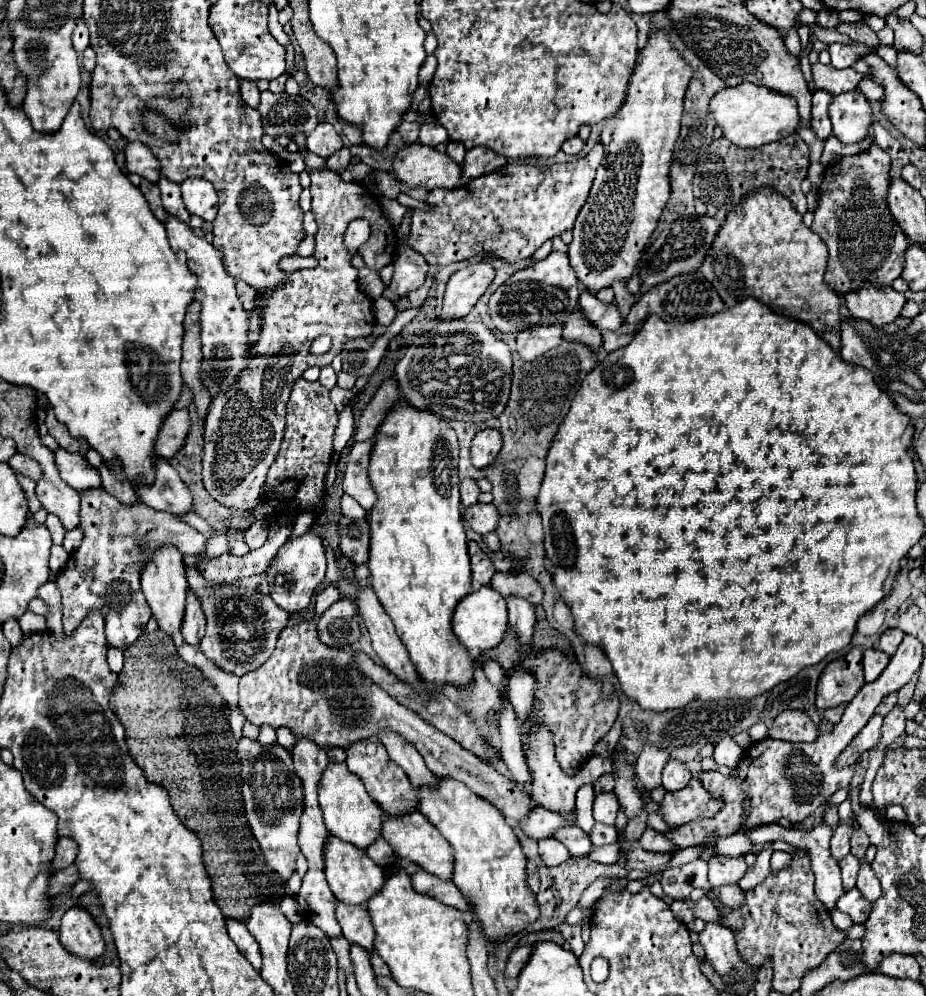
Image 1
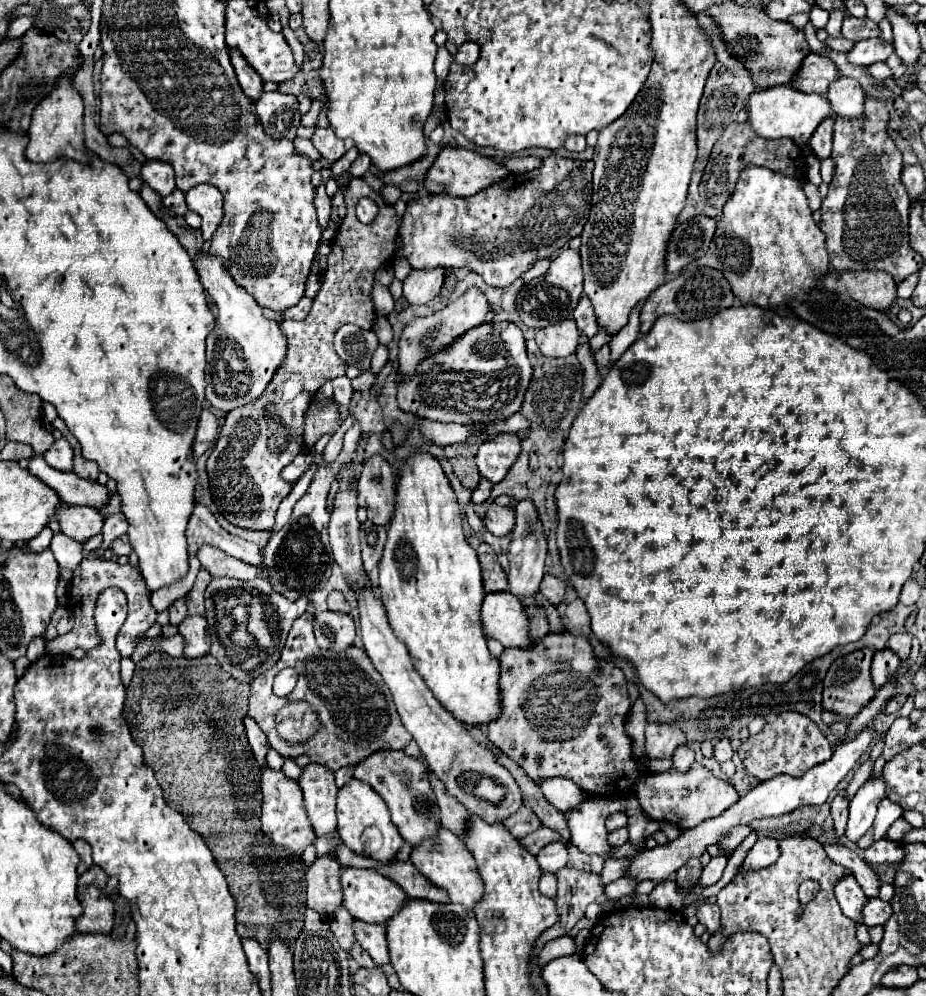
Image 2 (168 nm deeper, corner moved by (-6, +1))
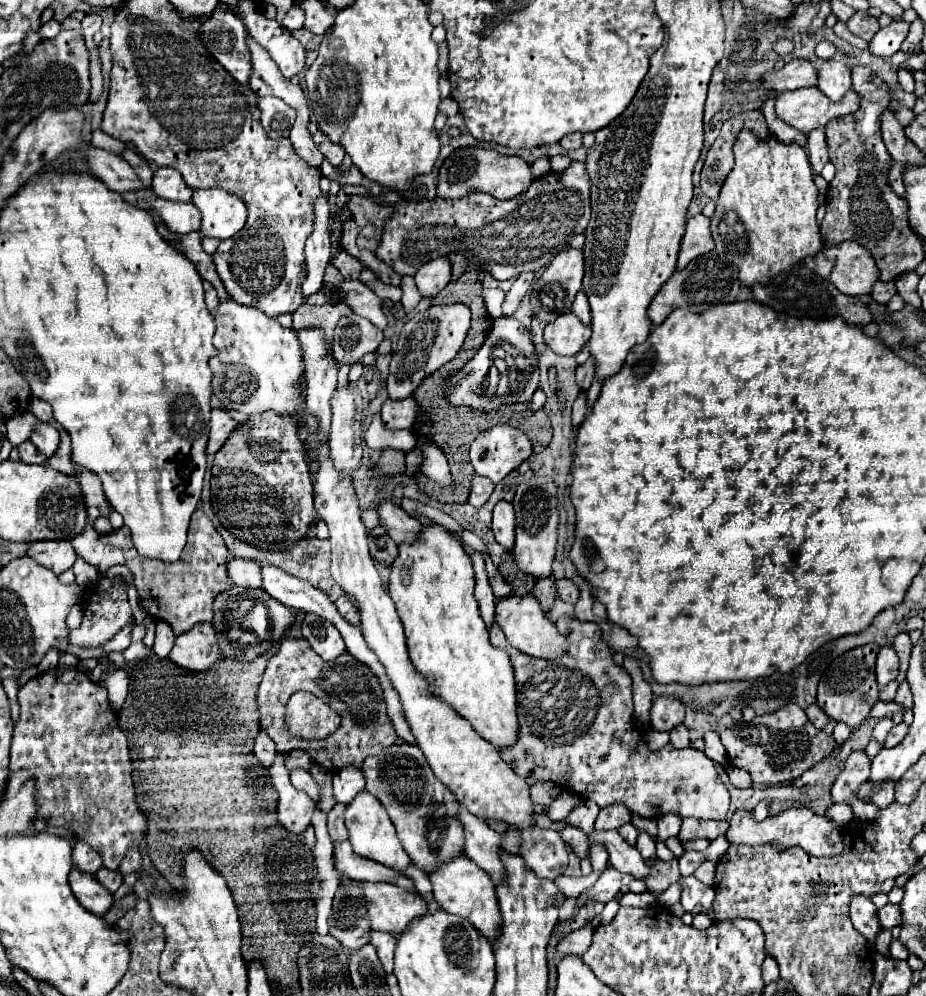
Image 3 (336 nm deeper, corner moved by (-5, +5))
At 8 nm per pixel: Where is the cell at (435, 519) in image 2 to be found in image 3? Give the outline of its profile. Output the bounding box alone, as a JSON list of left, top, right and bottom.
[388,524,516,750]

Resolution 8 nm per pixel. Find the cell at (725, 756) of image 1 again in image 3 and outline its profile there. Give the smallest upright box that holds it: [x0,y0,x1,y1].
[704,732,726,764]

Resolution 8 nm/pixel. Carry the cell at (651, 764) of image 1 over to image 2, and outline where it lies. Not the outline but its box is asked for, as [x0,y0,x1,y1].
[645,722,685,758]

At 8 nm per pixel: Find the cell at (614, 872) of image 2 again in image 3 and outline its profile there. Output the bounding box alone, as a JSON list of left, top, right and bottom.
[590,844,609,874]

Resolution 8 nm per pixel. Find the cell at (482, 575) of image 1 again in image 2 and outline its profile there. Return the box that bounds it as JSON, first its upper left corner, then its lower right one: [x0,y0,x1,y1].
[477,542,509,592]

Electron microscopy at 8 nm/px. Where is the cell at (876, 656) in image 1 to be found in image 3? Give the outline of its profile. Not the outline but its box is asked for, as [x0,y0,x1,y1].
[876,646,898,686]

